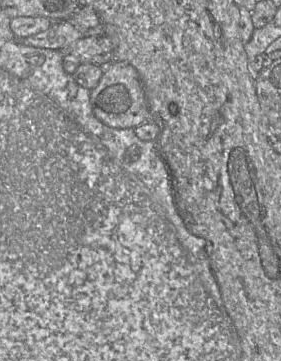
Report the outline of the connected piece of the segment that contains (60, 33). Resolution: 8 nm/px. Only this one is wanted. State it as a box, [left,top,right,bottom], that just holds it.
[19,19,82,49]

